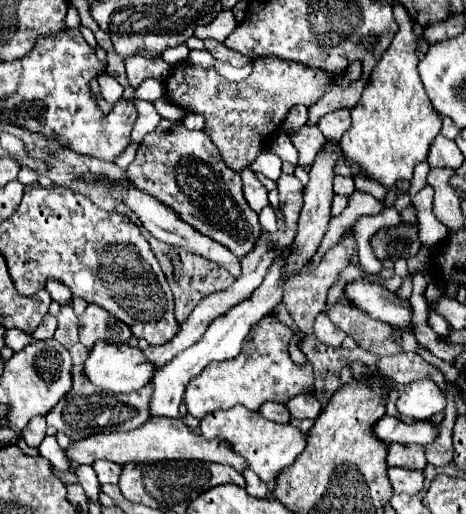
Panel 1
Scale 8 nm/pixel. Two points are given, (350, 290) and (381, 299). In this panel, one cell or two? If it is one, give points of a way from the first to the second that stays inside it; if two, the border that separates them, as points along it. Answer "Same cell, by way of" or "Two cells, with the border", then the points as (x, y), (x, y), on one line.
Same cell, by way of (367, 295)

